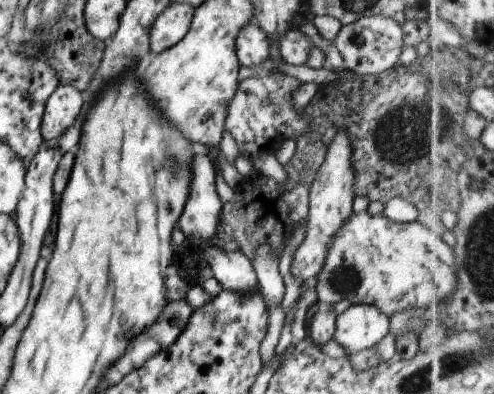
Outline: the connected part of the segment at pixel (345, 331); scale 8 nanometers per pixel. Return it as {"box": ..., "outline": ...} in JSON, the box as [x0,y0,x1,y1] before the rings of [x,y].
{"box":[333,305,390,356],"outline":[[[352,305],[347,311],[336,317],[337,329],[334,332],[333,338],[337,340],[339,346],[345,349],[345,352],[351,356],[372,348],[377,343],[384,341],[385,336],[389,333],[390,323],[390,316],[385,315],[374,305]]]}

